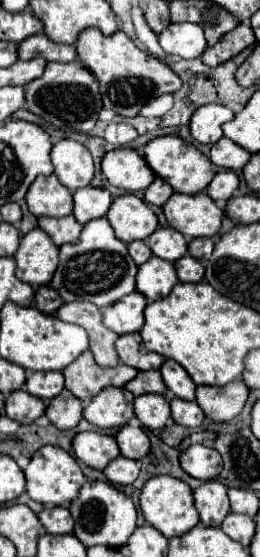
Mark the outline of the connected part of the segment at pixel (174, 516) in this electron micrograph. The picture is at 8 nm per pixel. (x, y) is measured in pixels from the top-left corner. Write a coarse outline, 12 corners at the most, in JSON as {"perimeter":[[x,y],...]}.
{"perimeter":[[176,477],[150,479],[140,493],[146,521],[164,537],[200,523],[192,489]]}

